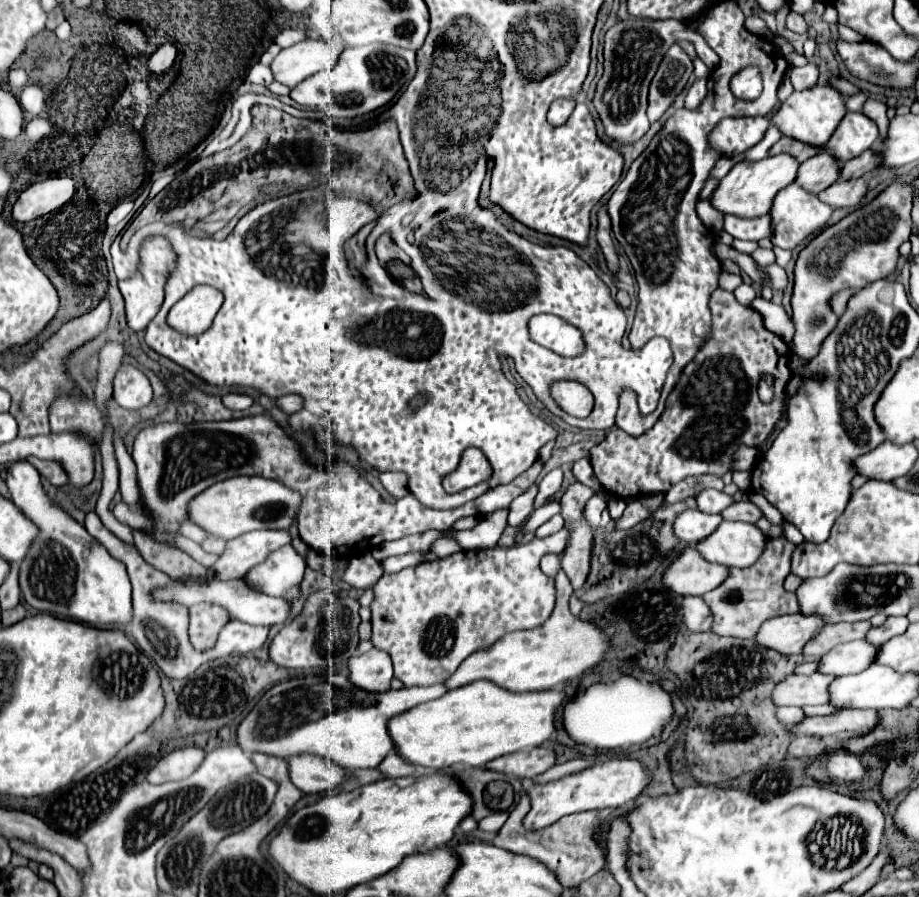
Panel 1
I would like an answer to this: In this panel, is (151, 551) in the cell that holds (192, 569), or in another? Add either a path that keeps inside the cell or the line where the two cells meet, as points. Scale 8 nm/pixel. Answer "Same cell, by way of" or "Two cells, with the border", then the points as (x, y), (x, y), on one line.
Same cell, by way of (174, 559)

